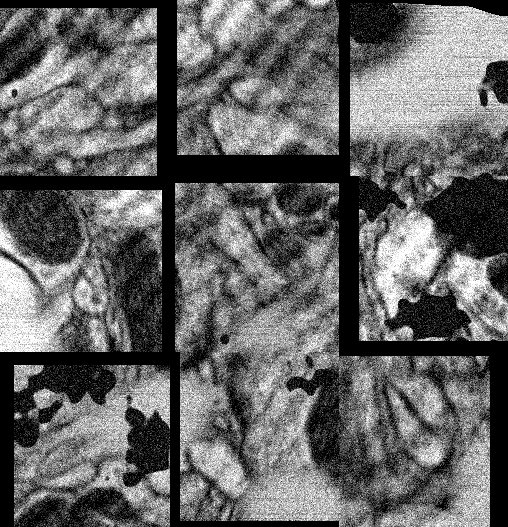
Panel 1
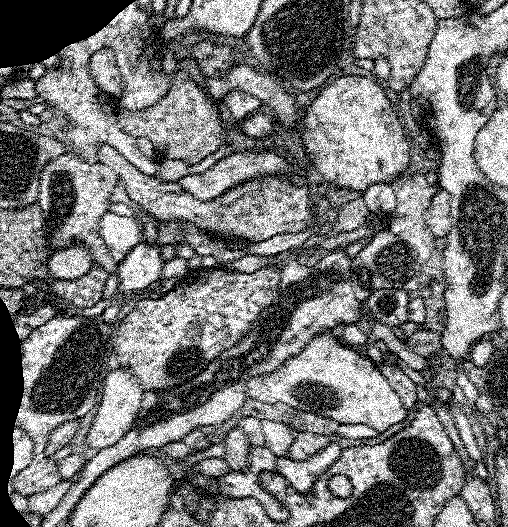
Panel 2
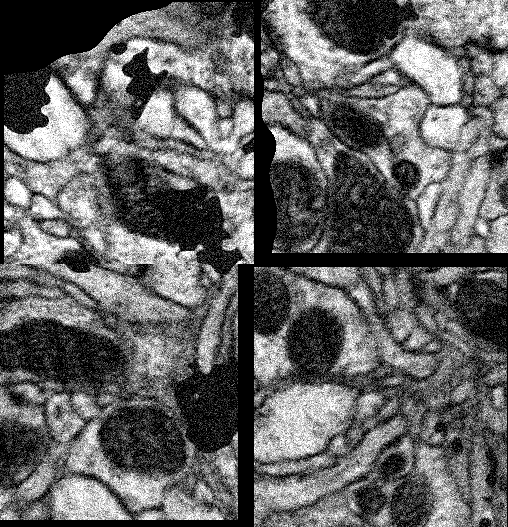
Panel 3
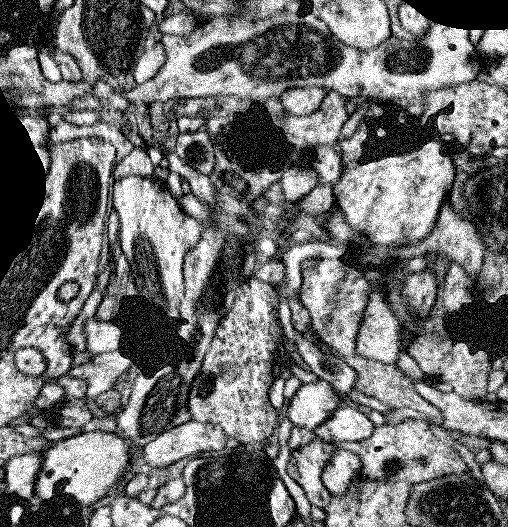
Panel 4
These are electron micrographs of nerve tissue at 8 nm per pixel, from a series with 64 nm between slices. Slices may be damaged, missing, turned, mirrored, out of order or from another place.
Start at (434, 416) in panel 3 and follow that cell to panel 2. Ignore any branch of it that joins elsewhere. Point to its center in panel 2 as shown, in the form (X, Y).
(416, 306)

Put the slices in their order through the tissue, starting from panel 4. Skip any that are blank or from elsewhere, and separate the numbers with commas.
4, 2, 1, 3

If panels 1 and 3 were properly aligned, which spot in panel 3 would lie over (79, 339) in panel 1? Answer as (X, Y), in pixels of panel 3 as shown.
(24, 442)

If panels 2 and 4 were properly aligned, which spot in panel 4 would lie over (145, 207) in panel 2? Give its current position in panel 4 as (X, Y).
(369, 397)

